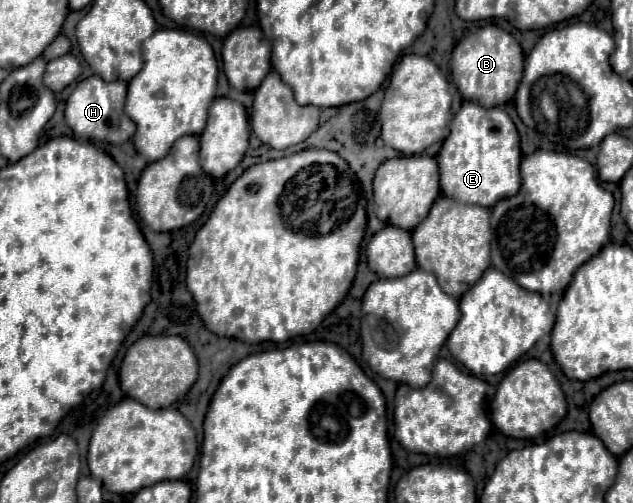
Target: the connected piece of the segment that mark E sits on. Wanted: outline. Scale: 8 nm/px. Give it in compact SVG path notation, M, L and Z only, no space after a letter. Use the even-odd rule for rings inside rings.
M463 102L451 122L451 132L441 146L437 162L443 196L461 204L491 208L499 200L515 196L517 188L521 188L519 134L513 120L501 106L483 108L475 102Z

